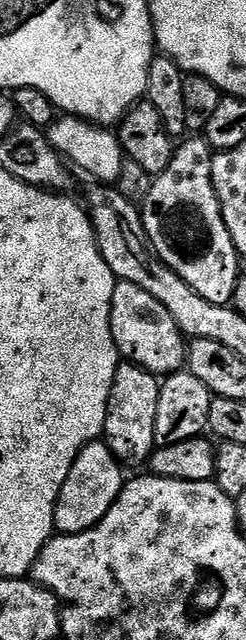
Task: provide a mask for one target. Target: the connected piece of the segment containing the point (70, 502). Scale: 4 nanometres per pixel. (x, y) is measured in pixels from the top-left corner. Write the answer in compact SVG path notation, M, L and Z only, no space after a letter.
M87 443L85 449L76 457L72 473L68 473L68 481L64 481L64 489L60 489L54 514L55 528L64 535L79 535L81 531L92 529L98 524L120 497L124 486L122 471L124 472L123 464L110 452L107 443Z

